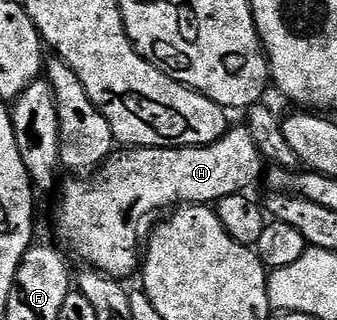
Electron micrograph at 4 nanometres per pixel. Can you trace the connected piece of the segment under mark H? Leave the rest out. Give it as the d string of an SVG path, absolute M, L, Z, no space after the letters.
M232 125L223 137L218 138L213 144L208 146L185 146L182 148L127 148L122 151L124 154L116 153L107 159L101 167L99 179L90 186L87 182L67 182L63 186L63 195L59 198L59 238L80 258L83 262L92 262L94 269L104 276L110 276L116 280L127 280L131 273L138 271L141 266L140 255L135 255L135 249L139 246L139 226L138 222L142 220L146 214L151 214L154 210L163 210L166 206L170 208L178 207L180 204L218 204L222 198L241 194L250 191L250 186L255 181L260 181L261 175L265 170L263 157L259 155L257 144L253 140L253 136L248 132L246 125Z

